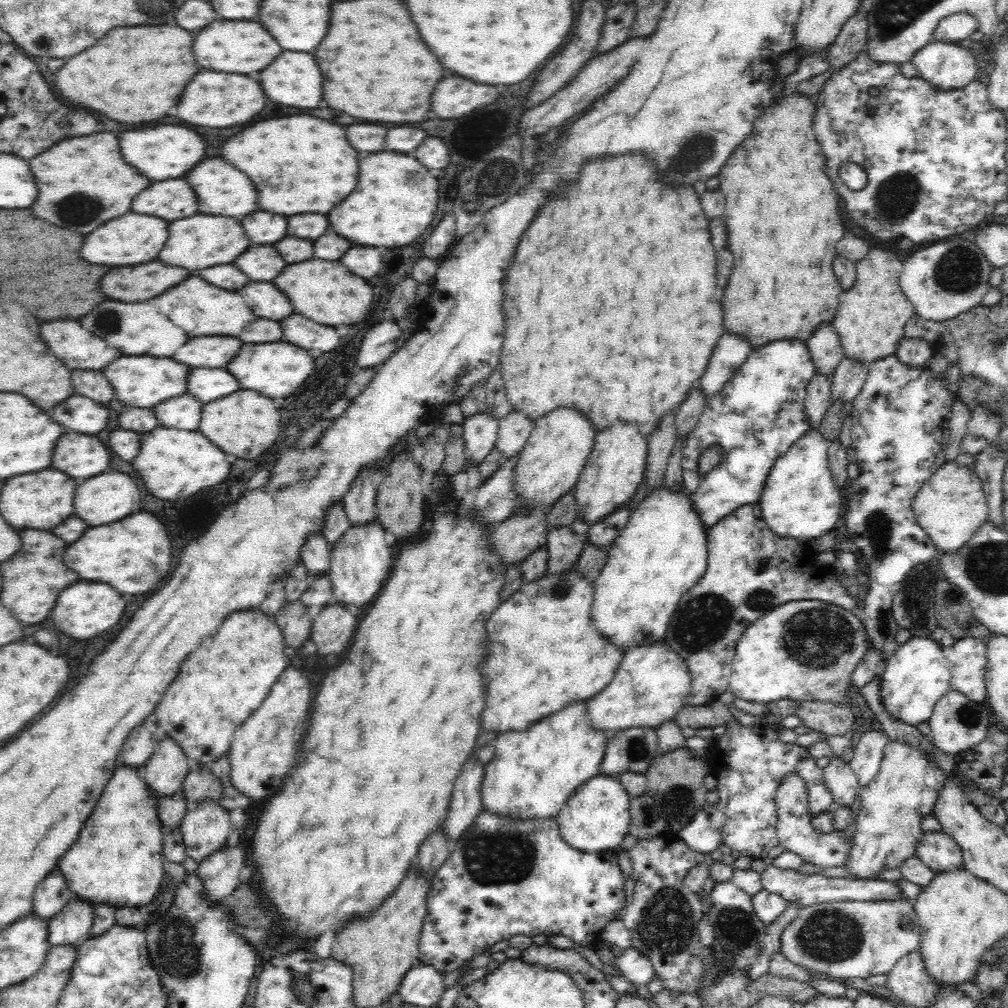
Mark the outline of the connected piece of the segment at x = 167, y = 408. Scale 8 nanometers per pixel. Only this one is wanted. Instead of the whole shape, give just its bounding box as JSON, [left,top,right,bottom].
[151,394,202,432]

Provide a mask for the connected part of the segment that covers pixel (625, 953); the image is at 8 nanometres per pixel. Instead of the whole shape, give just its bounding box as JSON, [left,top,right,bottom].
[617,945,657,986]

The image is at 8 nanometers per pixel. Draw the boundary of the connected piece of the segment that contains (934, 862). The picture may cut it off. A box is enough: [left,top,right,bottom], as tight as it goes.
[915,830,963,873]

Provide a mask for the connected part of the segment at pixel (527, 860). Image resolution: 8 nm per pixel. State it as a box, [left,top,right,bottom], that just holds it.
[419,807,626,974]

